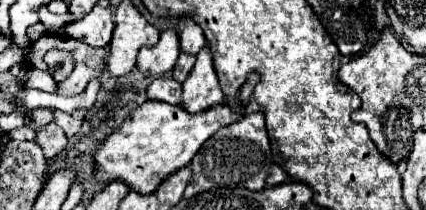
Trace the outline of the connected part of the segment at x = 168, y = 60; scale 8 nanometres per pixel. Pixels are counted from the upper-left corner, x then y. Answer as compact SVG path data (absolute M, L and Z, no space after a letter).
M173 29L163 31L161 39L155 47L143 47L141 53L137 55L137 69L147 75L147 77L157 77L169 73L179 55L179 39Z

